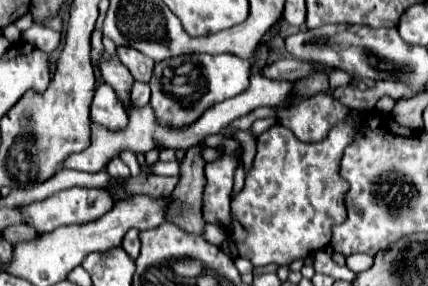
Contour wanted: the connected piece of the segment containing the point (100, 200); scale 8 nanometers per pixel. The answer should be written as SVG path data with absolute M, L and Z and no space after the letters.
M68 188L62 192L56 192L52 196L48 196L42 202L34 202L26 208L22 208L22 214L26 218L26 224L34 226L38 232L52 232L60 226L74 226L74 224L84 224L84 222L94 222L104 216L110 208L114 206L112 196L106 190L84 190L84 188Z

